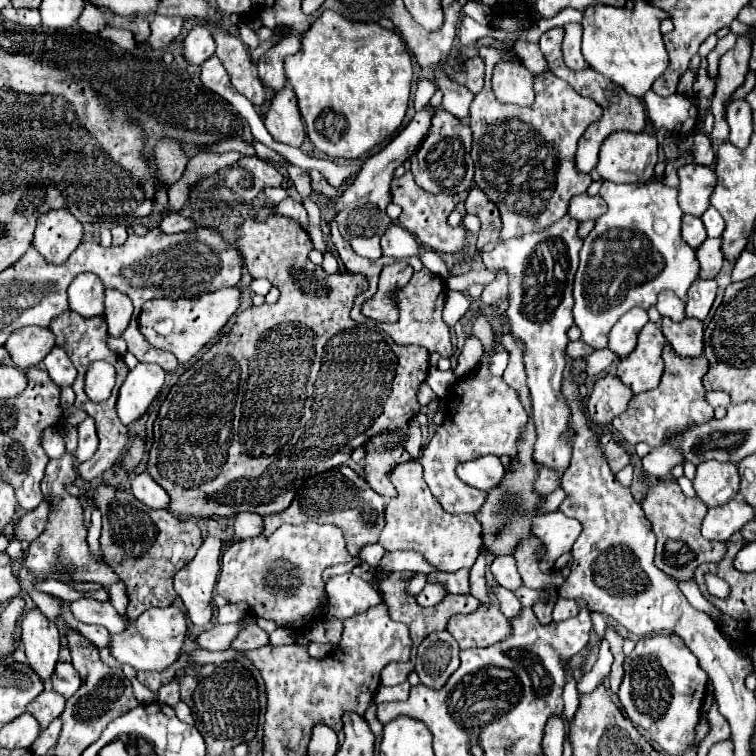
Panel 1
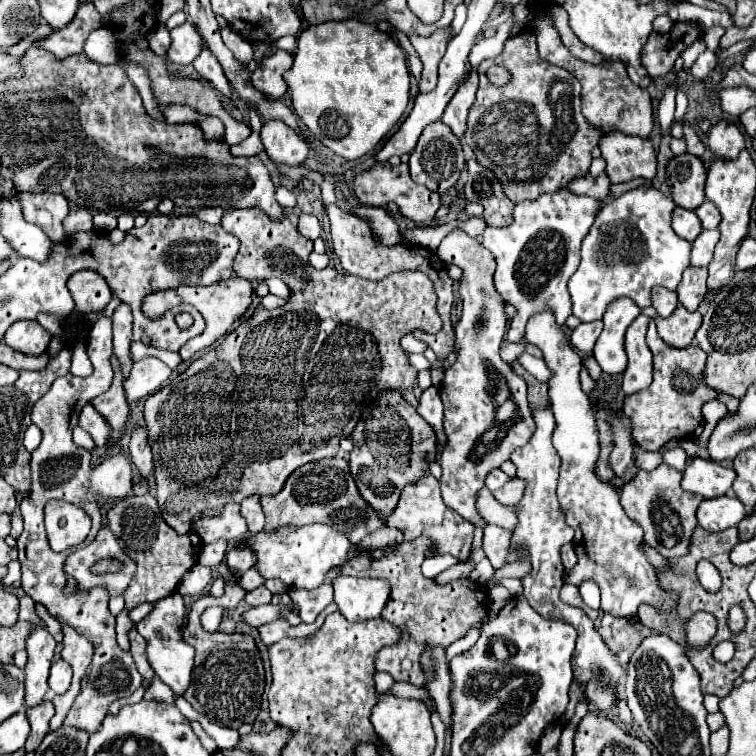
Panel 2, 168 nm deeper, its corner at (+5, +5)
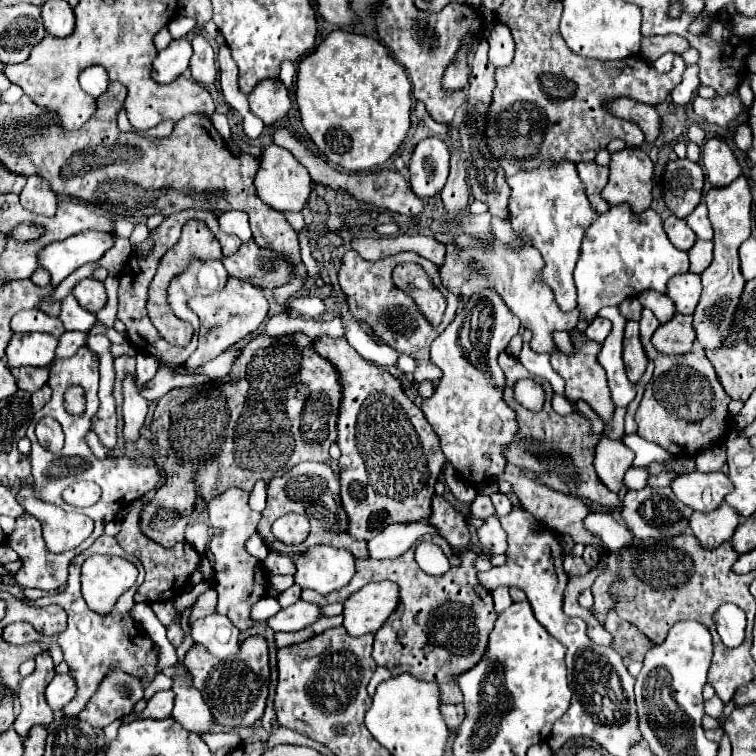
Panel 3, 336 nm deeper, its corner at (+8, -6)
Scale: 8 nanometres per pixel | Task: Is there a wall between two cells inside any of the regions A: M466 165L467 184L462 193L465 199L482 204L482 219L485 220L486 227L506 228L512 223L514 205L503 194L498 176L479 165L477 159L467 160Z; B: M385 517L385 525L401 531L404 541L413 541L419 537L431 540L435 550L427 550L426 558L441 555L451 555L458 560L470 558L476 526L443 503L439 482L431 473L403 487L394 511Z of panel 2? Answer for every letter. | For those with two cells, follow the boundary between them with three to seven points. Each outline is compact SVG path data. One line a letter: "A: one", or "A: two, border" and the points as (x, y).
A: one
B: one

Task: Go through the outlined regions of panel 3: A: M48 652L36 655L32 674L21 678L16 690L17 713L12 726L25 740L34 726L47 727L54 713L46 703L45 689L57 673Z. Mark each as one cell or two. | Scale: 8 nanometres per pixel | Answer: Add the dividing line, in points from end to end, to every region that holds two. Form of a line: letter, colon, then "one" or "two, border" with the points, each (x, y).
A: one

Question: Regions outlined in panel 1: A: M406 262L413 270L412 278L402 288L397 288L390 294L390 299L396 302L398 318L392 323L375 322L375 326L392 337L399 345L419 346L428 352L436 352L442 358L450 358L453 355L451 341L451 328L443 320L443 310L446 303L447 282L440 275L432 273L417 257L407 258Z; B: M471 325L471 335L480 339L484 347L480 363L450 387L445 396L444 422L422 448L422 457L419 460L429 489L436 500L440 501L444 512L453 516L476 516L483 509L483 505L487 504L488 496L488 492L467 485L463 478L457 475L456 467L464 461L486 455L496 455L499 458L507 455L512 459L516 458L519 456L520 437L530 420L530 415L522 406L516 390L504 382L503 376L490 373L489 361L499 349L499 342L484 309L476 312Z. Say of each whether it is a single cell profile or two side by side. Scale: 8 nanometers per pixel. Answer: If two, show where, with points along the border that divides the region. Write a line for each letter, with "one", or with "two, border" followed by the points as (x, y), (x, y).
A: one
B: one

